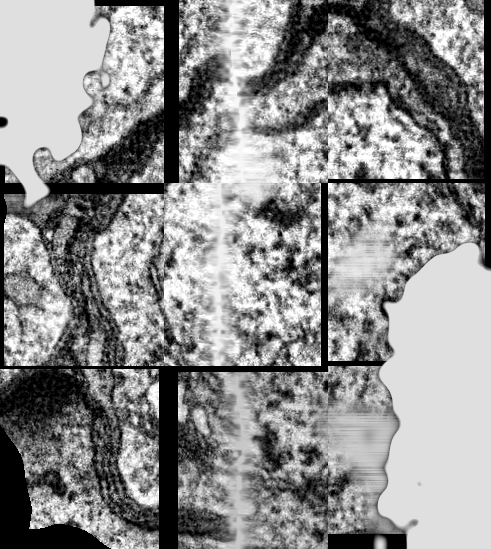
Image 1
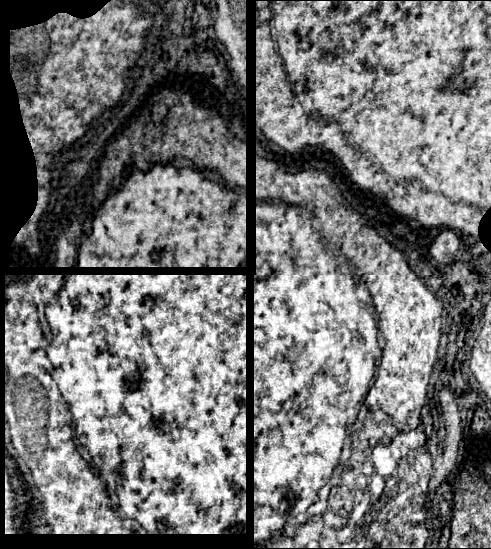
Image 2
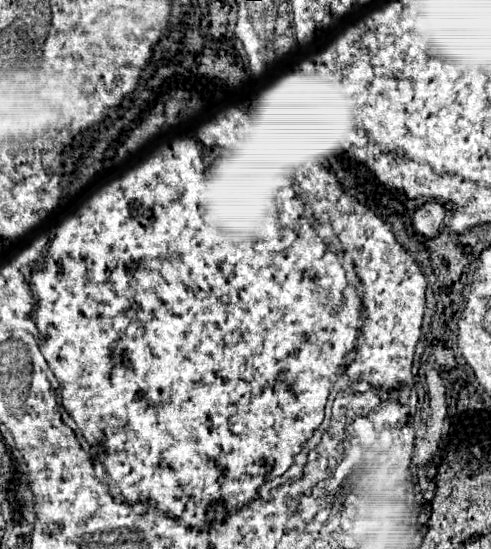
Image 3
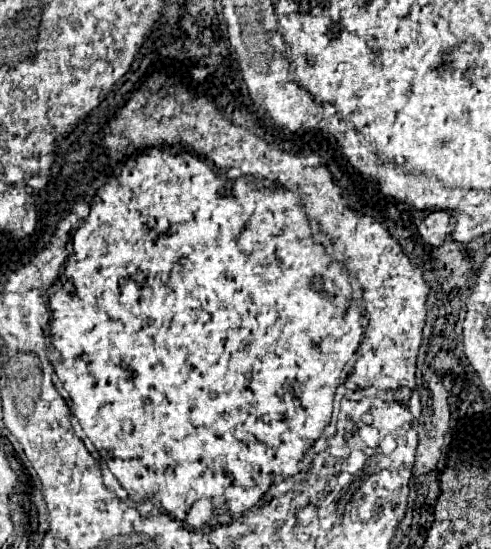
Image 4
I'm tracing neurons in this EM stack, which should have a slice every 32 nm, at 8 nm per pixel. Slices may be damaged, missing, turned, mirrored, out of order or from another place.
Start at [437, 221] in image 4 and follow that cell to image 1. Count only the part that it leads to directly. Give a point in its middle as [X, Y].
[81, 176]

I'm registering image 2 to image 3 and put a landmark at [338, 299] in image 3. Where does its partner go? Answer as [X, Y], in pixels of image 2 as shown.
[352, 330]

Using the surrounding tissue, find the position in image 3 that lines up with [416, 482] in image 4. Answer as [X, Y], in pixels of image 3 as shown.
[413, 478]

